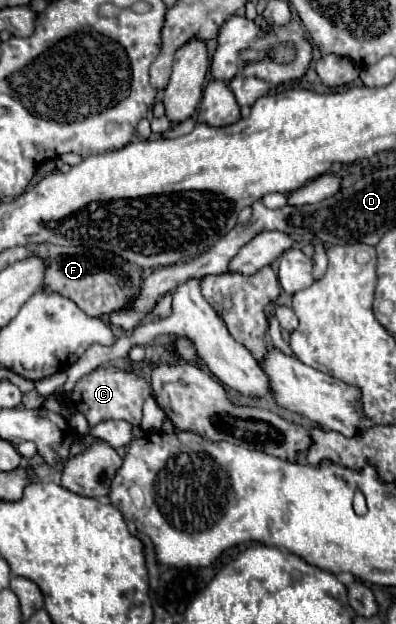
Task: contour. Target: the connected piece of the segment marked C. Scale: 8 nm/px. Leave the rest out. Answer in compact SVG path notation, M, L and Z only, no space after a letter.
M98 368L92 374L80 378L76 382L74 392L66 398L70 398L68 404L72 410L78 410L88 418L90 426L96 426L104 420L126 420L132 426L140 426L142 404L146 398L150 398L150 386L144 378L132 372L122 372L116 368Z

